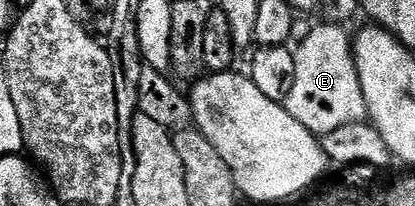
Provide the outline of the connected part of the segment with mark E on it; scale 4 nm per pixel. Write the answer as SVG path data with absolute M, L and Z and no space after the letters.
M325 21L319 25L311 26L308 37L293 48L294 60L296 61L296 85L292 85L292 93L288 100L288 110L292 117L301 119L305 127L313 130L314 134L321 137L327 131L340 129L344 125L353 123L365 123L368 116L366 114L366 101L364 99L364 89L360 83L360 73L354 60L354 45L351 32L346 32L345 26L334 21Z

